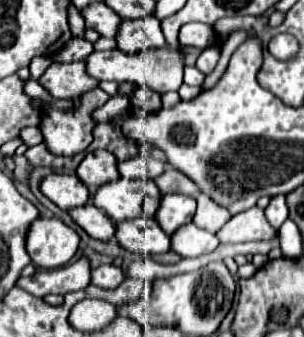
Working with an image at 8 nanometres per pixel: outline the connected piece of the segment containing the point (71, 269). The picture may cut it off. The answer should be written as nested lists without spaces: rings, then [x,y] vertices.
[[[86,258],[72,262],[60,270],[42,270],[30,278],[20,278],[18,286],[44,298],[46,294],[68,294],[90,284],[90,266]]]

